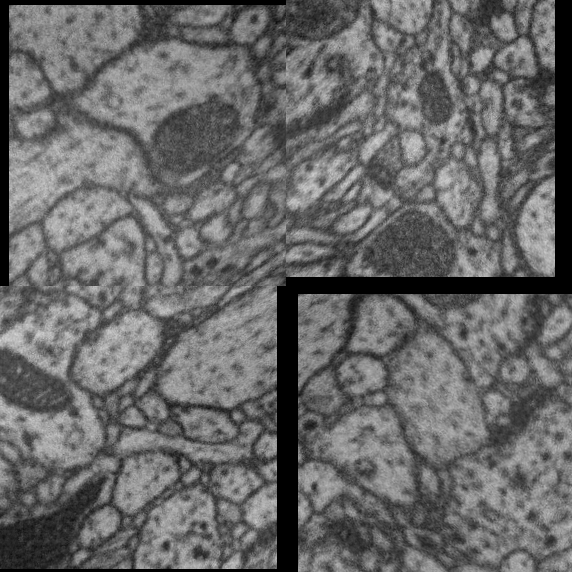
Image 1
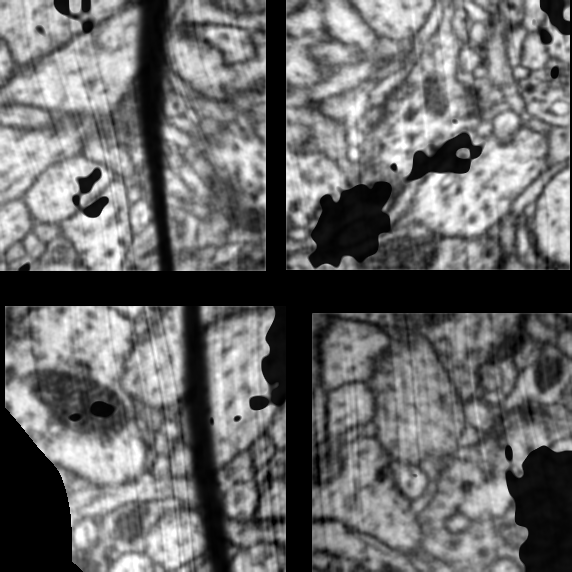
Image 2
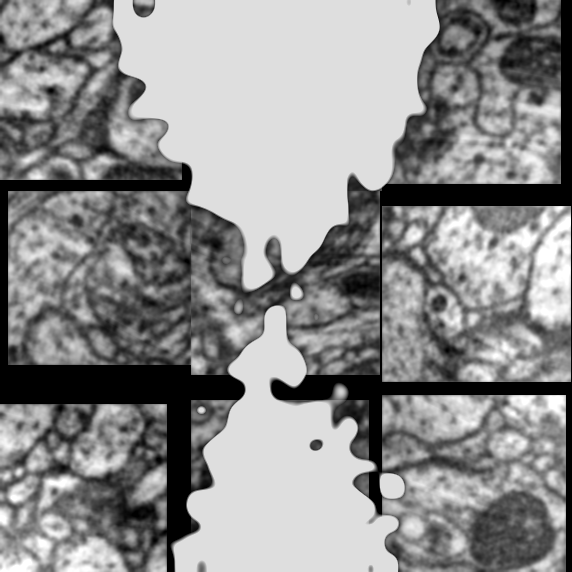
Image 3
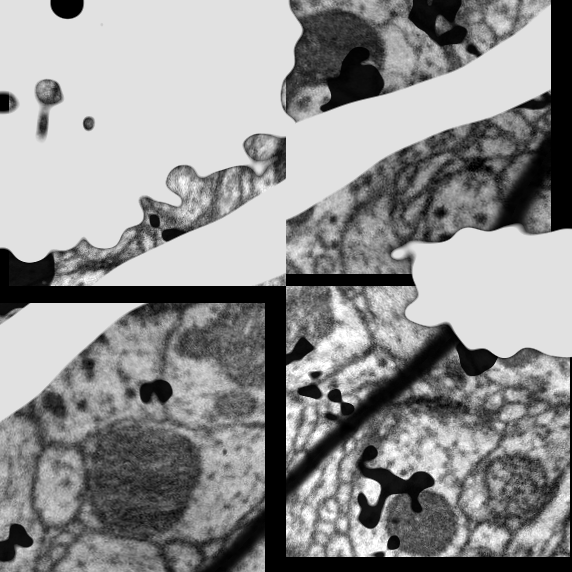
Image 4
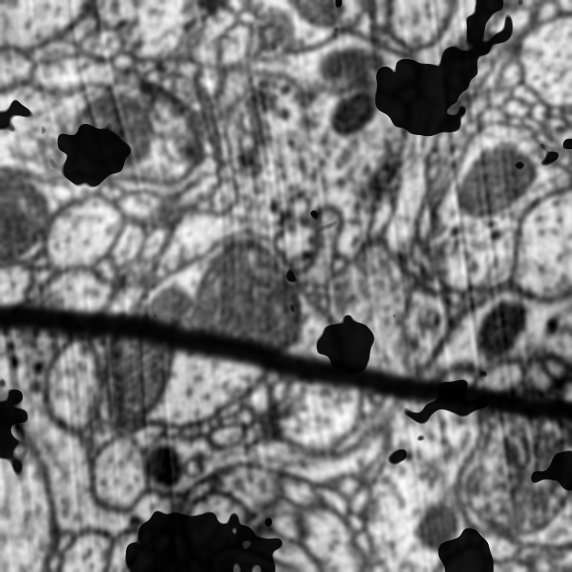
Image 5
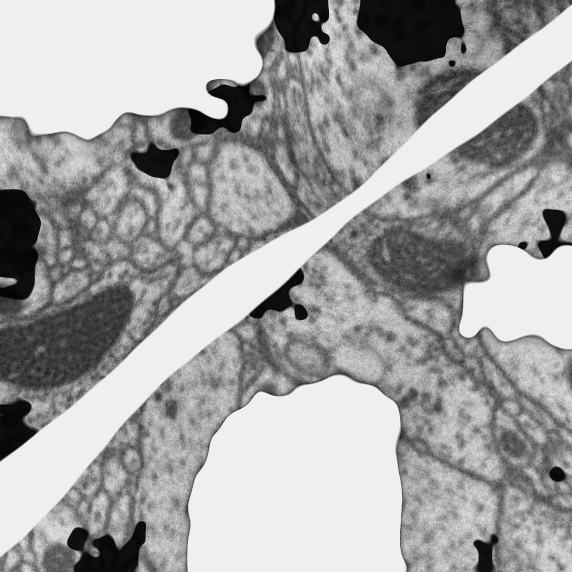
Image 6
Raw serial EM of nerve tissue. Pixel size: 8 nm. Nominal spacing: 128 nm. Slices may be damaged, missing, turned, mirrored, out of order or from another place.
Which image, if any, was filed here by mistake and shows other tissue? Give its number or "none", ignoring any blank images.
6

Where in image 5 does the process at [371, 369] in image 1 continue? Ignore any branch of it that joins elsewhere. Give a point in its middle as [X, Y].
[330, 402]

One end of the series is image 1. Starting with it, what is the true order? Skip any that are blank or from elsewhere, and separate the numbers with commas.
1, 2, 3, 5, 4

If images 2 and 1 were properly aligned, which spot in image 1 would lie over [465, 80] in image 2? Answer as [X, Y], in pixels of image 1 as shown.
[460, 80]

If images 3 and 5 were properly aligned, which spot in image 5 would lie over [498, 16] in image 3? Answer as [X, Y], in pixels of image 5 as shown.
[310, 16]

